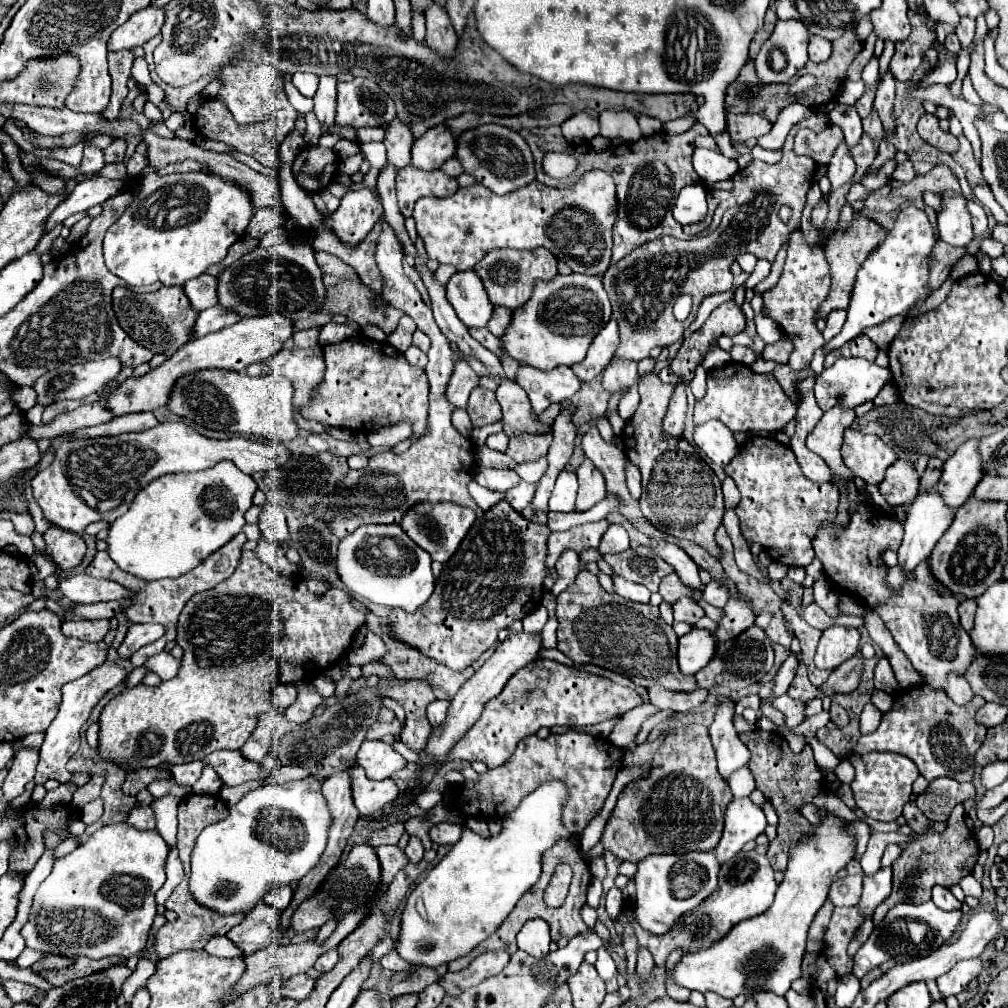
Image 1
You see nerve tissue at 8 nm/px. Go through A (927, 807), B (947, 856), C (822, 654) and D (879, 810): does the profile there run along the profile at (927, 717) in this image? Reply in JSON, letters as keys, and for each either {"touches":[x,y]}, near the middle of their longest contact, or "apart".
{"A":{"touches":[951,778]},"B":"apart","C":"apart","D":{"touches":[891,752]}}

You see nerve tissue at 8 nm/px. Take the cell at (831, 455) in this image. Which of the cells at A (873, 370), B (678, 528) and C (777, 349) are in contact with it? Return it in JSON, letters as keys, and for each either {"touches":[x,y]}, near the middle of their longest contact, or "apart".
{"A":{"touches":[841,406]},"B":"apart","C":"apart"}

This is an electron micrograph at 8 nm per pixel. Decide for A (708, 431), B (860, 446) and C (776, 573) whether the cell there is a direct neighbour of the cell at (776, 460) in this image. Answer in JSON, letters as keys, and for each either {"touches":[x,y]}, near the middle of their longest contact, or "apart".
{"A":{"touches":[733,457]},"B":"apart","C":{"touches":[781,563]}}

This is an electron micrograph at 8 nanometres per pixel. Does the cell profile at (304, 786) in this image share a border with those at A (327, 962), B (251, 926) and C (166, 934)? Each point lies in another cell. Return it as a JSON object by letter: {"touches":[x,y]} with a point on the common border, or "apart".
{"A":"apart","B":{"touches":[255,905]},"C":{"touches":[209,907]}}

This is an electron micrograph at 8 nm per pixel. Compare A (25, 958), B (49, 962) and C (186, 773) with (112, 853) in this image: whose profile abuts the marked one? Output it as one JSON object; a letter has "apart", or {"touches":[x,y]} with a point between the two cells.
{"A":{"touches":[35,949]},"B":{"touches":[59,954]},"C":"apart"}

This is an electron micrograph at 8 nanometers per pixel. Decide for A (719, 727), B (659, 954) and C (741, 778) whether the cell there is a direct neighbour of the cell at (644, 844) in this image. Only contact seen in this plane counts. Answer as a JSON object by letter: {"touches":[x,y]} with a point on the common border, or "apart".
{"A":{"touches":[715,757]},"B":"apart","C":{"touches":[730,789]}}

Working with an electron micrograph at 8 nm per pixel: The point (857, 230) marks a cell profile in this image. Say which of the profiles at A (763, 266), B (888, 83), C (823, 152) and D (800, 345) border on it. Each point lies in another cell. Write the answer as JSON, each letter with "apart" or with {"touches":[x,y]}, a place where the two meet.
{"A":"apart","B":"apart","C":"apart","D":{"touches":[830,277]}}

